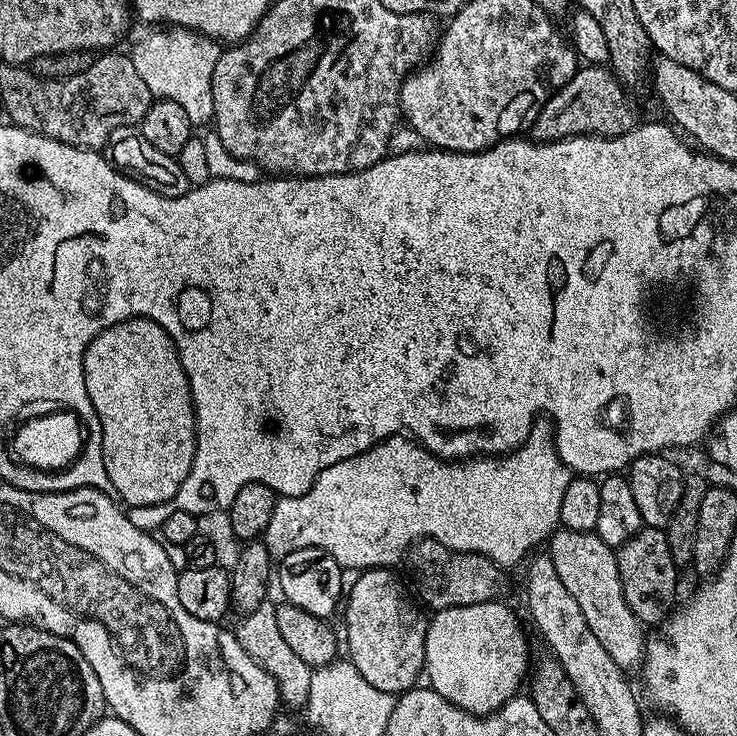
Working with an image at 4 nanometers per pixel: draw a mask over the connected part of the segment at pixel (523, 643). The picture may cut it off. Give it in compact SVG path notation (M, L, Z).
M489 602L486 604L471 604L470 606L458 606L457 608L442 608L435 613L436 617L428 620L428 633L426 634L426 646L424 647L424 672L426 673L427 683L442 698L454 702L454 706L464 708L467 712L472 712L476 716L488 716L502 707L507 700L512 699L521 691L520 683L525 683L526 677L530 672L530 662L528 666L528 640L524 637L524 628L520 625L520 620L501 602Z

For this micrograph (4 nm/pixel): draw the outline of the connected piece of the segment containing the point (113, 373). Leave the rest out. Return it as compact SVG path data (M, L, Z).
M131 316L102 330L84 352L84 381L86 394L90 394L90 402L102 426L104 469L110 474L115 495L132 500L140 488L156 488L156 492L146 496L147 503L171 502L182 470L192 465L196 449L196 408L192 405L188 375L182 370L173 333L162 330L158 322L144 316Z

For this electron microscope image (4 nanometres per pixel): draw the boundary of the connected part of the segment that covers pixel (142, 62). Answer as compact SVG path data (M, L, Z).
M179 26L169 27L167 30L152 30L149 36L144 36L130 49L134 67L142 82L151 90L153 97L178 102L182 110L186 110L186 118L190 118L193 126L213 123L212 111L214 98L212 97L212 79L214 66L218 66L218 58L222 51L217 41L209 36L201 36L191 28Z

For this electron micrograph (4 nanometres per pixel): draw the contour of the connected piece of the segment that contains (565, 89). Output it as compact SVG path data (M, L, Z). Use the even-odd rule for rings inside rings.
M580 66L574 75L547 100L532 123L533 141L545 144L568 136L621 136L637 127L636 108L627 96L625 85L608 66Z

